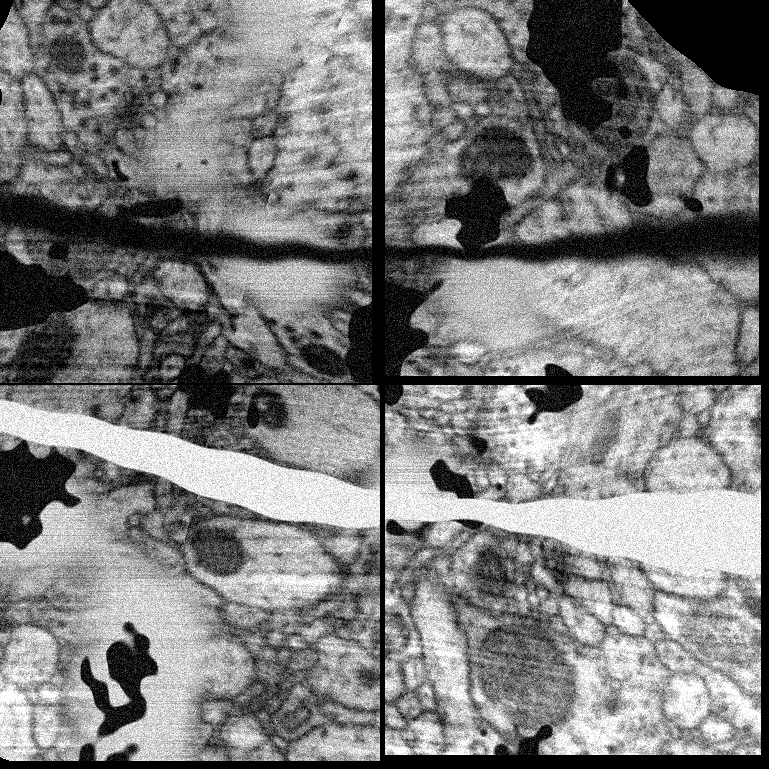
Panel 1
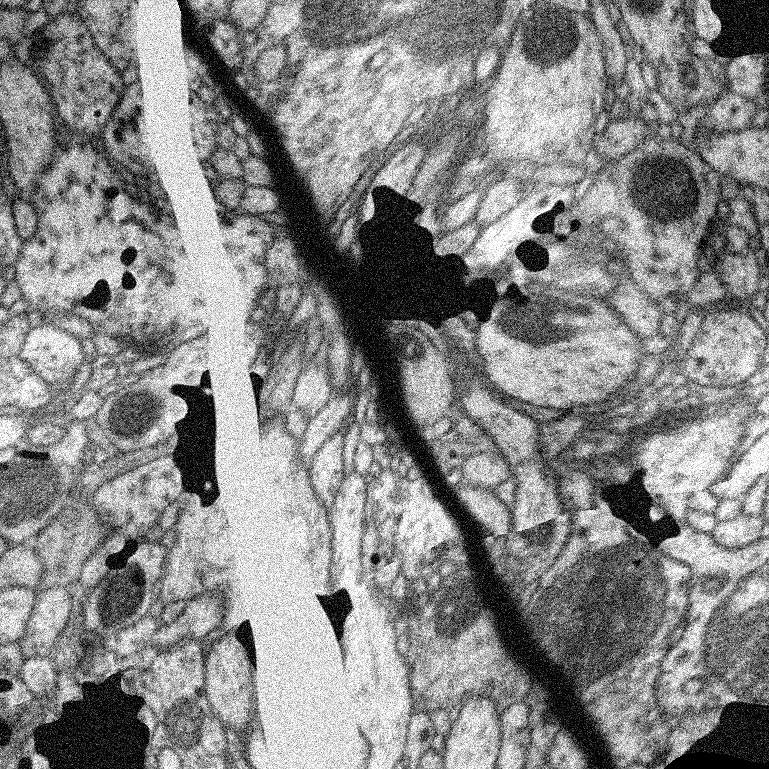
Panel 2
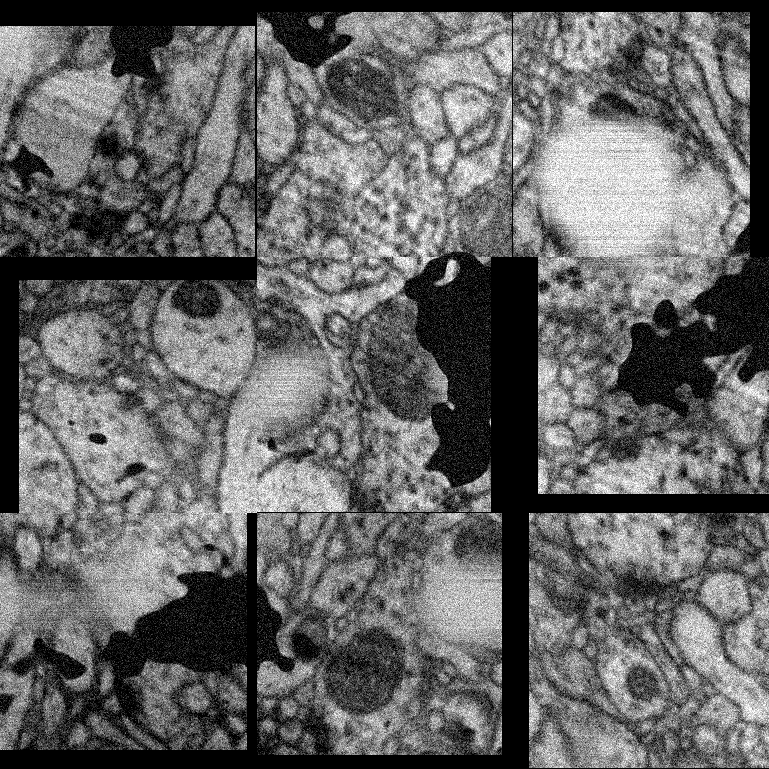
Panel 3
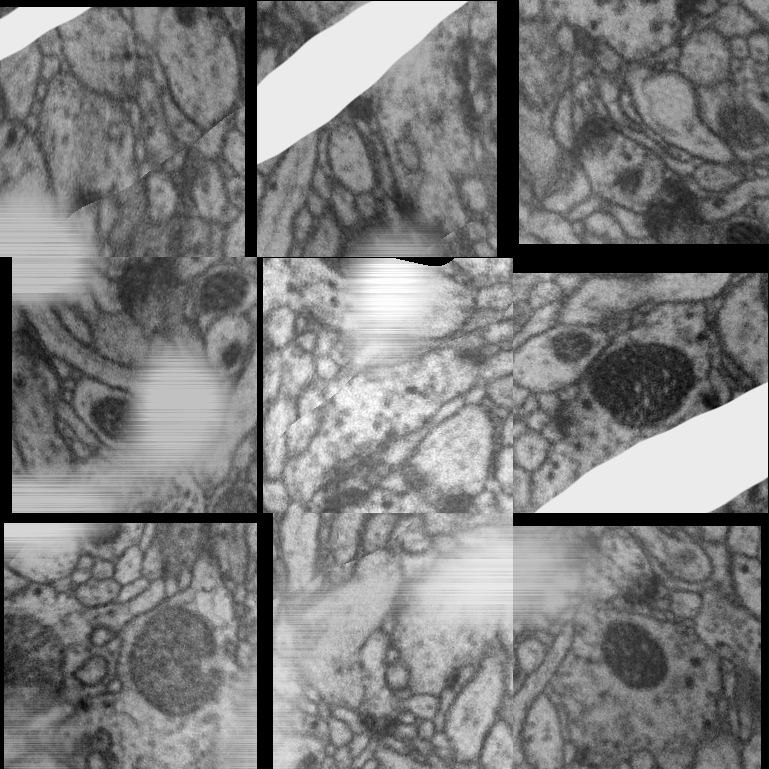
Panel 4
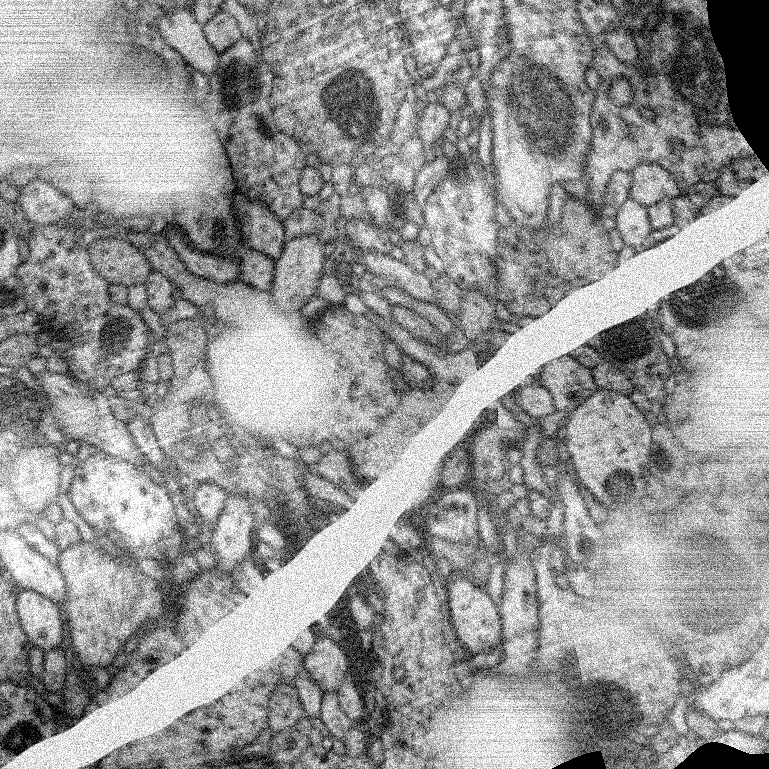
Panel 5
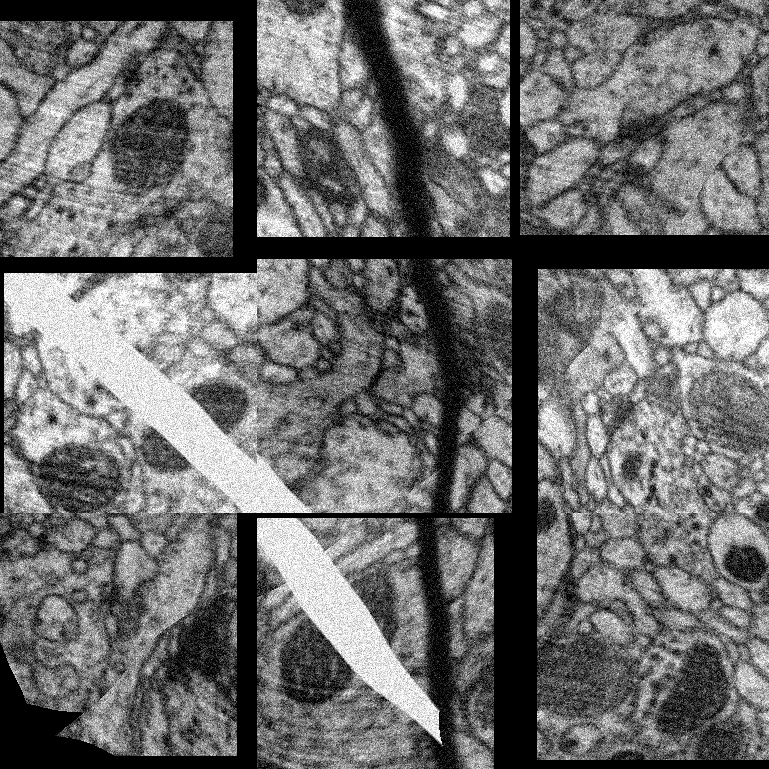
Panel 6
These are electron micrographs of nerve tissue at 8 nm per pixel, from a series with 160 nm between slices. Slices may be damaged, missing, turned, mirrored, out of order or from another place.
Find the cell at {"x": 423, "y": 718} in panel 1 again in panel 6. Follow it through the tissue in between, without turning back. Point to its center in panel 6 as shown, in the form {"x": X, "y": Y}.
{"x": 69, "y": 539}

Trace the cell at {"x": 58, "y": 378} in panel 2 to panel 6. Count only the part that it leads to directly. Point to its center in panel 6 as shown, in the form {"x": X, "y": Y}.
{"x": 735, "y": 327}

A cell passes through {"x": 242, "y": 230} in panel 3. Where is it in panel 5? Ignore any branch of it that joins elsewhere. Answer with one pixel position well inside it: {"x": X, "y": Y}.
{"x": 227, "y": 269}

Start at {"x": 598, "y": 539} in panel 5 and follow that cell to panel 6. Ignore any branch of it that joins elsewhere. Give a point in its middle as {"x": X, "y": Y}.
{"x": 310, "y": 225}

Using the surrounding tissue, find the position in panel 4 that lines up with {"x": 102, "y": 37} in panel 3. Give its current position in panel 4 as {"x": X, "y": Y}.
{"x": 396, "y": 517}

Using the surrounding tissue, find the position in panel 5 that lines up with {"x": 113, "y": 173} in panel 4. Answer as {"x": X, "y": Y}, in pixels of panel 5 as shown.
{"x": 679, "y": 329}

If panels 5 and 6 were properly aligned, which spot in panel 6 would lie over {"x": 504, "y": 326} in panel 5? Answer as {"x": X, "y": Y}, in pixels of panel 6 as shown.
{"x": 348, "y": 390}

